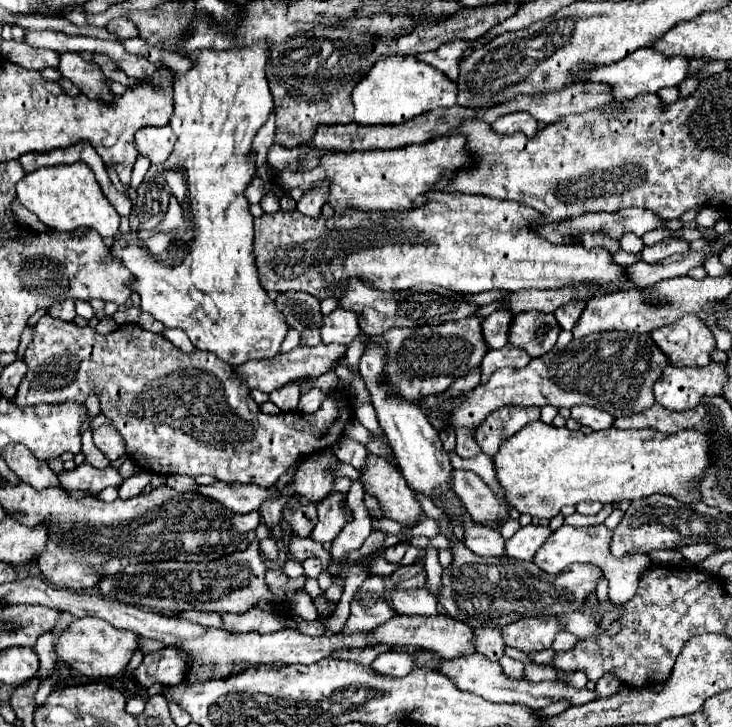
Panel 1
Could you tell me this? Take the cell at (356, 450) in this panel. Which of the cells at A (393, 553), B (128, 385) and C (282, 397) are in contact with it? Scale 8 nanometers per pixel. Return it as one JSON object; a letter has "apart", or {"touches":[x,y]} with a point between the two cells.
{"A":"apart","B":{"touches":[336,442]},"C":"apart"}

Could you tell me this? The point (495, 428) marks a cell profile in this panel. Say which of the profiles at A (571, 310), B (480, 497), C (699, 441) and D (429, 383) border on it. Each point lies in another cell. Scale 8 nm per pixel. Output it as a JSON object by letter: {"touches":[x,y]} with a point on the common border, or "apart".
{"A":"apart","B":"apart","C":{"touches":[514,433]},"D":"apart"}

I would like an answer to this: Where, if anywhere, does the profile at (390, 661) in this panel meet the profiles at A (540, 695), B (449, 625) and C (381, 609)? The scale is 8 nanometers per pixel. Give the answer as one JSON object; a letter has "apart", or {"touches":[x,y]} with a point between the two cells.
{"A":{"touches":[412,660]},"B":{"touches":[401,648]},"C":"apart"}

